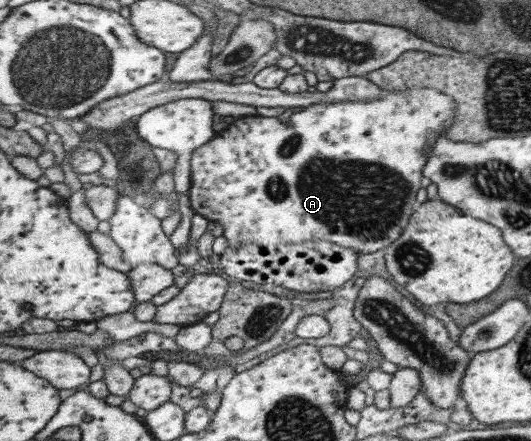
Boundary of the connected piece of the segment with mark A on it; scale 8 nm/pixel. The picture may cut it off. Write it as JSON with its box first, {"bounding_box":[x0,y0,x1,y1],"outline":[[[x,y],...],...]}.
{"bounding_box":[189,87,459,254],"outline":[[[405,87],[403,90],[389,92],[383,98],[364,102],[363,100],[345,100],[344,102],[317,102],[309,107],[294,110],[289,123],[281,123],[277,117],[262,117],[257,114],[237,118],[221,133],[218,133],[209,143],[195,150],[192,157],[192,188],[189,197],[193,209],[207,220],[219,223],[222,236],[227,238],[227,249],[241,249],[245,245],[262,244],[293,244],[308,241],[327,240],[354,249],[361,254],[373,253],[388,248],[397,241],[411,221],[417,193],[423,187],[424,169],[429,161],[432,149],[444,129],[451,127],[459,114],[458,103],[448,90],[428,87]]]}

